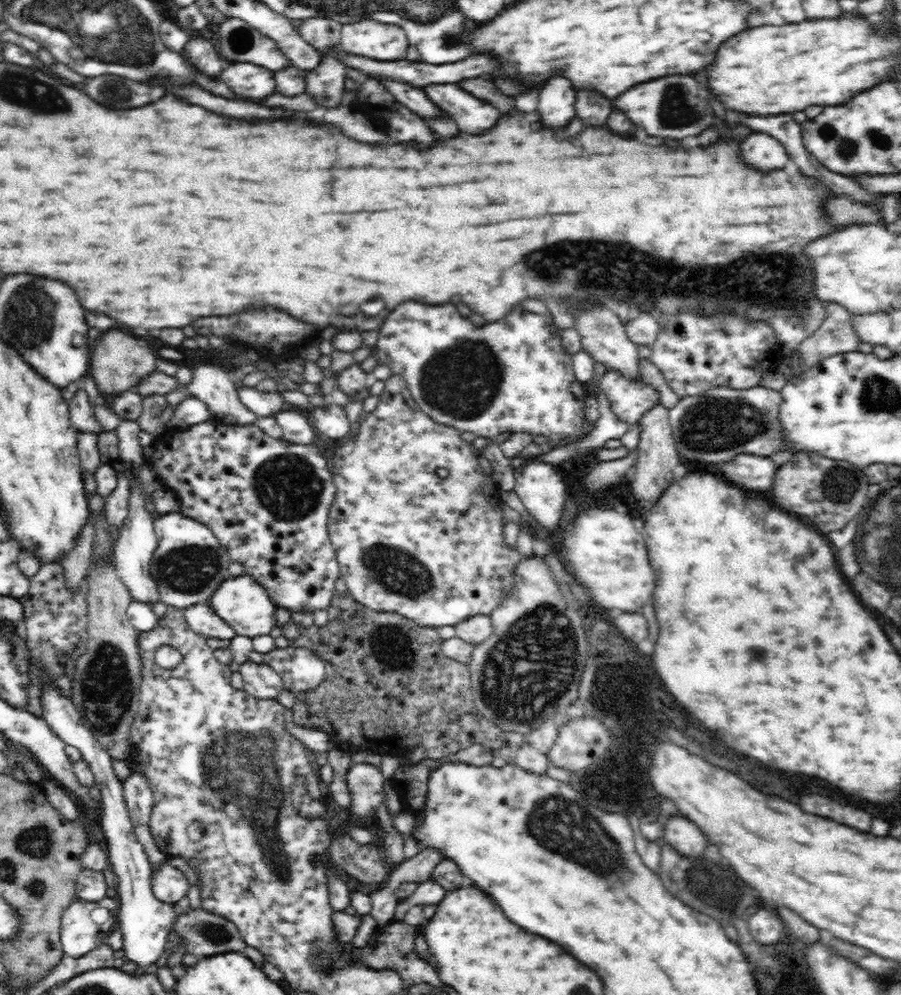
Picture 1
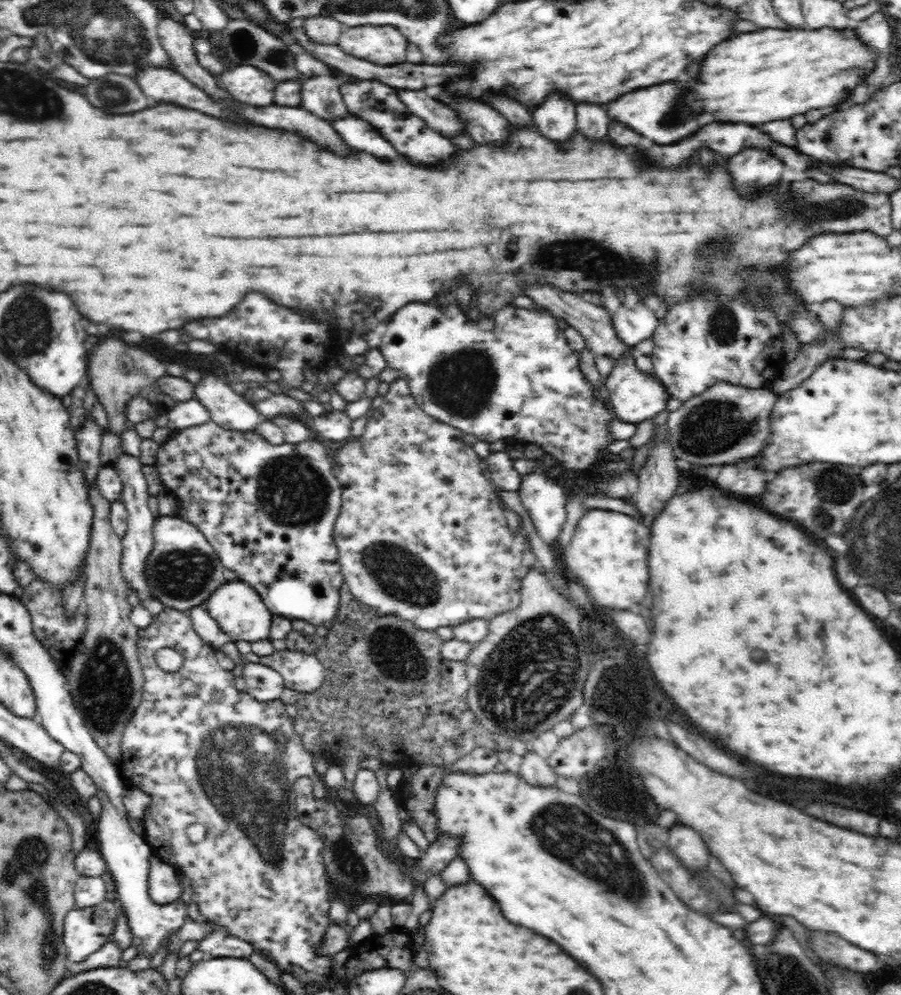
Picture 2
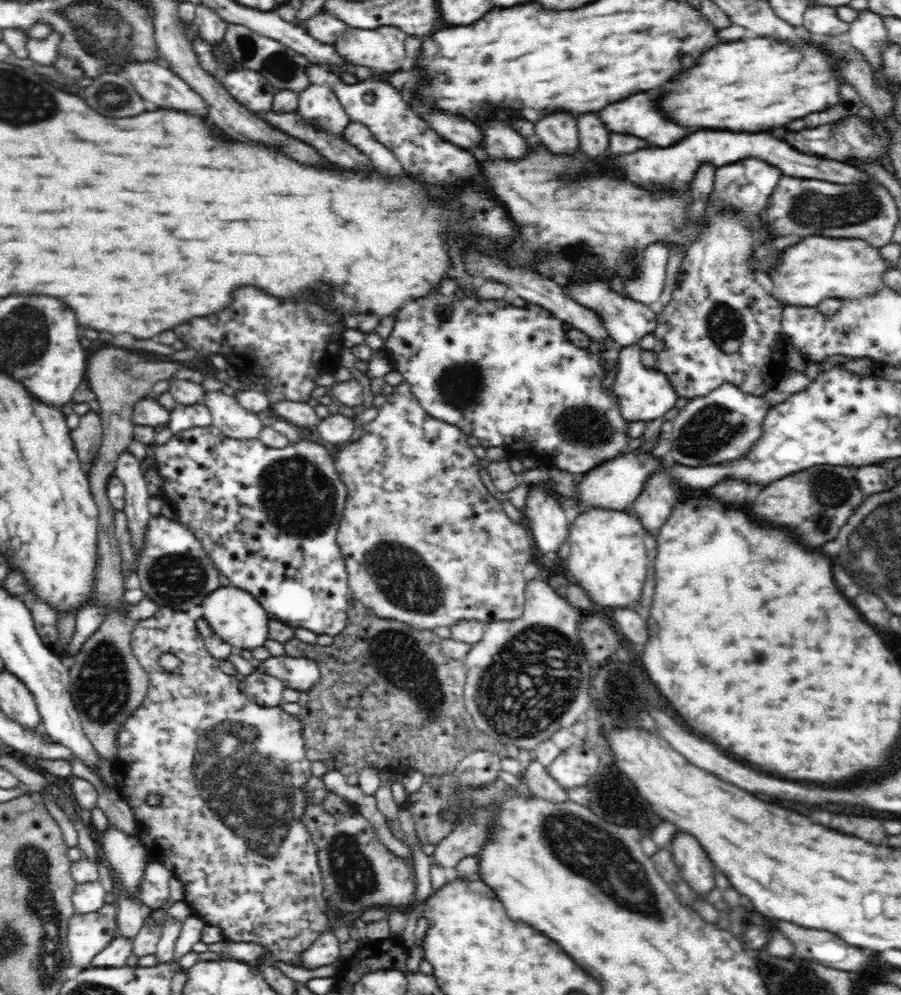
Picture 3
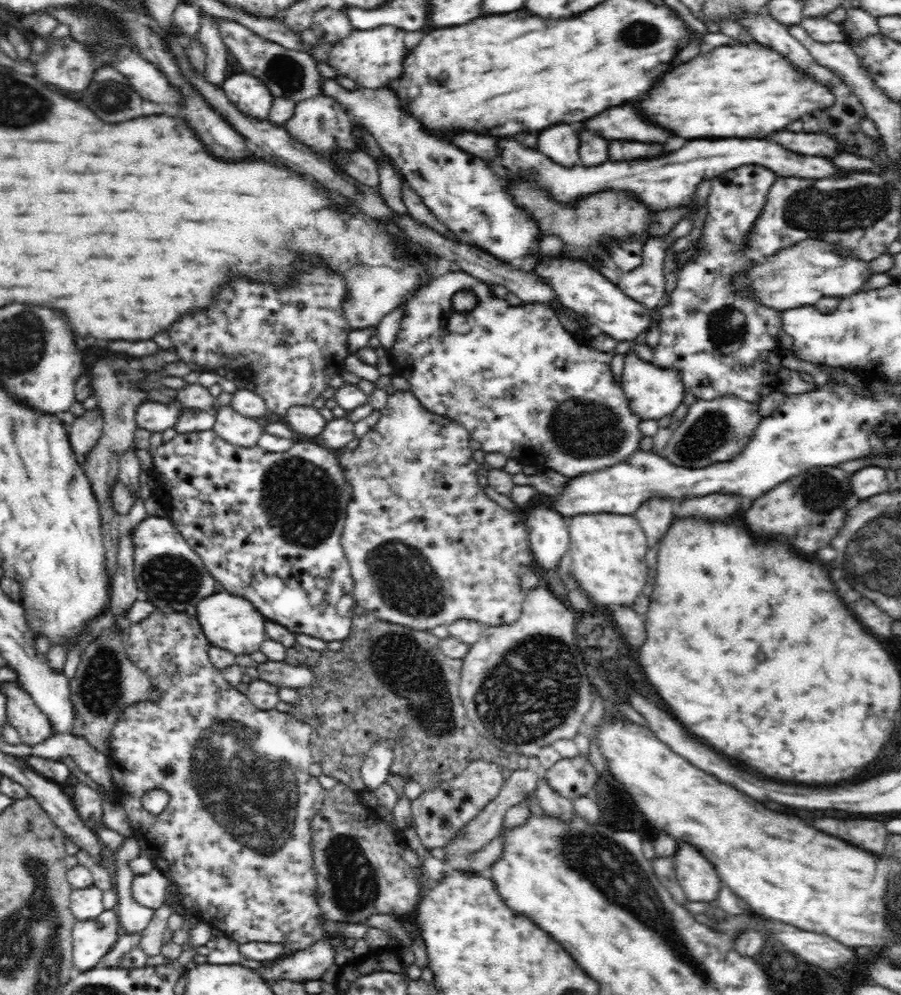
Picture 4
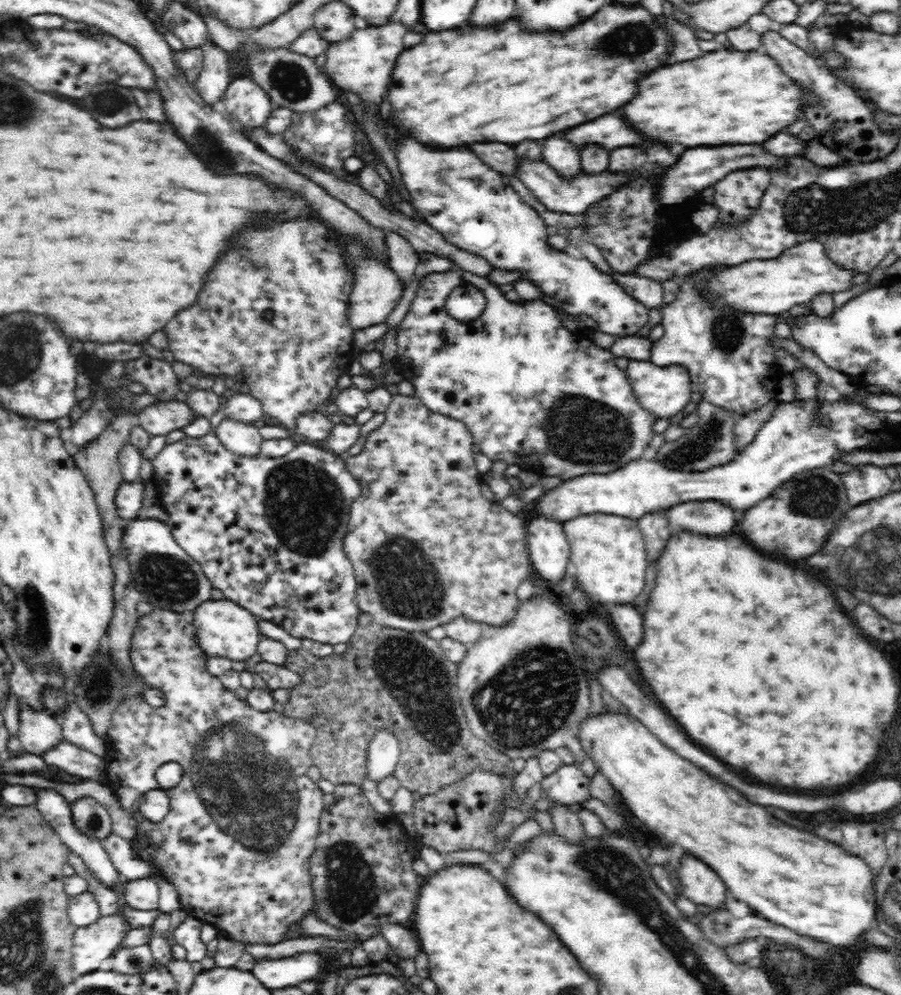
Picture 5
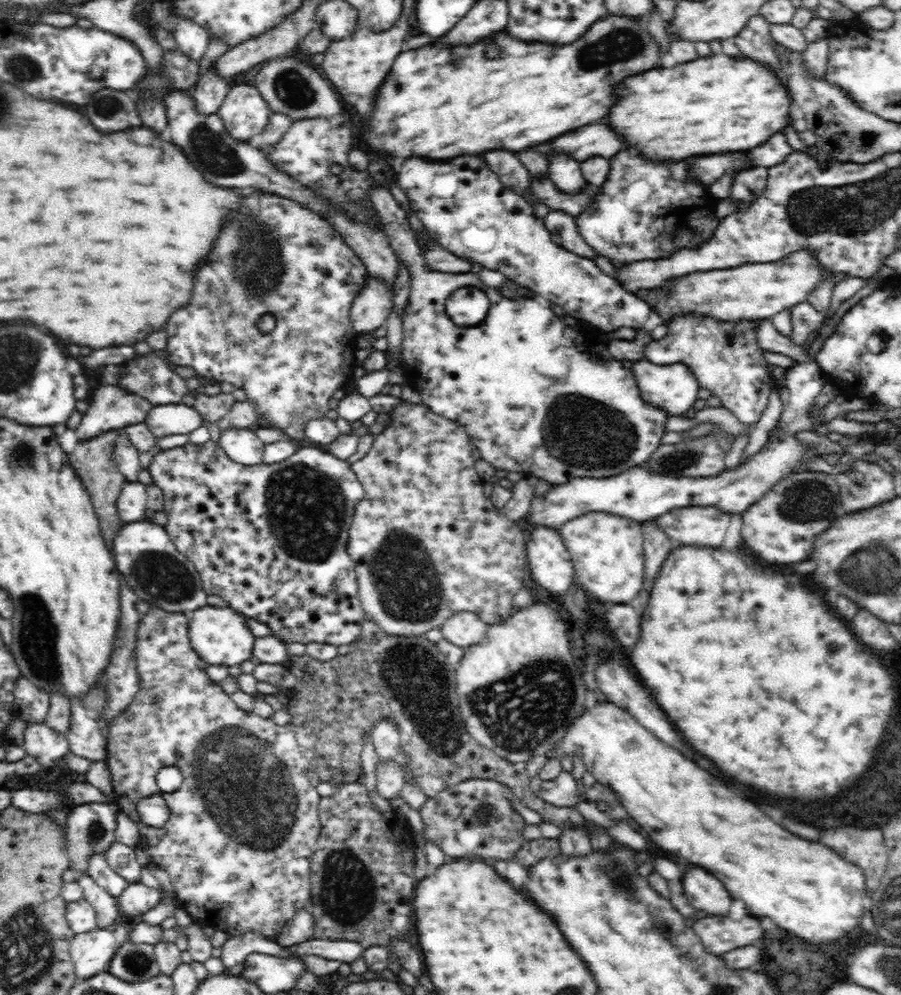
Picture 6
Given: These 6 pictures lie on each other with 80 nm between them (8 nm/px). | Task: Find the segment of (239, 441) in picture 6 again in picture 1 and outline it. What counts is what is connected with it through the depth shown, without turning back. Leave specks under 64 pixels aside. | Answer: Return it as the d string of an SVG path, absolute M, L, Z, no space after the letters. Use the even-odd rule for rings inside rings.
M196 364L194 366L194 380L186 385L190 394L202 401L209 410L209 418L216 423L226 425L255 425L258 415L252 412L241 400L238 387L230 382L228 372L214 364Z

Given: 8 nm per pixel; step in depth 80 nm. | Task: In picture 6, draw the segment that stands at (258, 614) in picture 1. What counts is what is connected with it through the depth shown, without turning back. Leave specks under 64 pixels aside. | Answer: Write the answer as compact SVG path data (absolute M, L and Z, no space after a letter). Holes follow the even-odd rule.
M206 604L202 608L189 612L188 638L190 644L206 666L240 665L244 660L252 658L252 644L255 644L254 635L250 633L250 629L244 622L246 622L246 617L226 604L216 607Z

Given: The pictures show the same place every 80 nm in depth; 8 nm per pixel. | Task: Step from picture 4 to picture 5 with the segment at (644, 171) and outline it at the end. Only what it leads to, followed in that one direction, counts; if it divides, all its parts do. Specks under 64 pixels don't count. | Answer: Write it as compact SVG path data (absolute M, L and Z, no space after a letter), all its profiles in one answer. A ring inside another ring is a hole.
M760 144L752 146L712 146L712 148L692 148L686 150L678 164L668 170L668 174L662 180L660 186L660 202L666 206L681 206L684 202L689 202L690 198L700 197L698 192L704 190L706 186L712 186L720 182L726 174L742 168L752 168L752 166L766 166L766 168L786 168L786 158L774 158L770 154L764 154ZM520 162L518 166L518 176L520 180L528 186L528 190L536 196L536 198L544 204L544 206L554 212L562 212L566 214L582 214L590 204L595 203L602 198L608 196L616 190L616 186L620 186L626 176L614 176L612 172L602 172L598 176L586 176L586 174L578 174L572 180L564 180L558 176L558 172L554 168L550 168L546 162Z

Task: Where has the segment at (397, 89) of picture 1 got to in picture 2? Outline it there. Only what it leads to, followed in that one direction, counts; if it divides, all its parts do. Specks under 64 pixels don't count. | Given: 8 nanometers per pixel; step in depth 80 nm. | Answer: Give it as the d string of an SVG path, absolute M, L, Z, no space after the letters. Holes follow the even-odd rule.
M398 89L400 100L422 120L426 120L426 124L436 130L438 134L446 136L446 138L454 138L460 134L466 134L464 128L464 120L458 118L458 112L454 112L452 108L436 102L434 98L430 98L426 92L416 92L410 90Z

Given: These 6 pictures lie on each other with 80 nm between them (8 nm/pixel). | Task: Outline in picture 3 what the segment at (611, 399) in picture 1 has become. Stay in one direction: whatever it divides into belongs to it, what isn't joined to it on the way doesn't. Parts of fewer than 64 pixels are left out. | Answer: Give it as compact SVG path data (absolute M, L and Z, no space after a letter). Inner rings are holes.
M630 344L619 349L617 360L618 375L614 383L613 392L618 398L618 407L625 420L652 421L660 418L674 408L676 401L680 398L679 393L672 386L669 376L660 370L646 368L641 361L640 344Z

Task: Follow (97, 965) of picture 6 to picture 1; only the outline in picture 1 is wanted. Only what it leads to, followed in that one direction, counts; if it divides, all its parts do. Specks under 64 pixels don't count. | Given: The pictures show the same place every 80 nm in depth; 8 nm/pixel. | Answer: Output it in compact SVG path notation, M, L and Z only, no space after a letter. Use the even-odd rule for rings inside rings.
M104 897L98 902L75 900L61 918L61 942L66 957L79 959L104 943L117 923L119 901ZM104 908L104 924L96 924L92 910Z

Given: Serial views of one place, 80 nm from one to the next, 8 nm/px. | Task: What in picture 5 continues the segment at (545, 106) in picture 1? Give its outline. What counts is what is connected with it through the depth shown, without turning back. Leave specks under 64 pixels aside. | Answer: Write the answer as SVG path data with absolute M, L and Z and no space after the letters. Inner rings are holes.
M556 134L546 138L546 146L544 146L544 158L550 166L554 166L556 172L560 172L560 176L564 178L574 178L580 172L580 154L578 150L562 138L564 134Z

